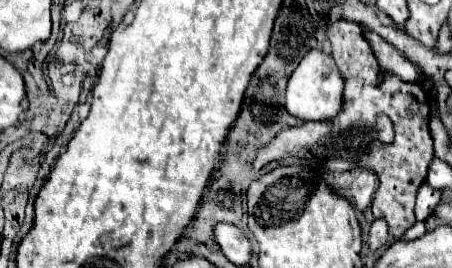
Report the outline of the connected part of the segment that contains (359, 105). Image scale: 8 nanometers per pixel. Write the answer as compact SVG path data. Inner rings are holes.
M339 20L327 30L339 70L343 72L345 84L345 106L335 120L325 122L303 122L293 128L285 128L271 144L259 150L259 156L251 162L253 170L263 168L271 160L279 158L311 158L311 160L335 160L335 170L371 168L379 176L379 188L375 192L373 216L385 218L391 236L401 238L417 220L413 214L417 188L427 178L429 162L433 160L433 140L429 134L429 96L417 82L403 82L393 72L383 72L379 62L363 38L363 30L357 22ZM379 114L387 114L395 124L395 140L381 144L375 136L375 120Z

